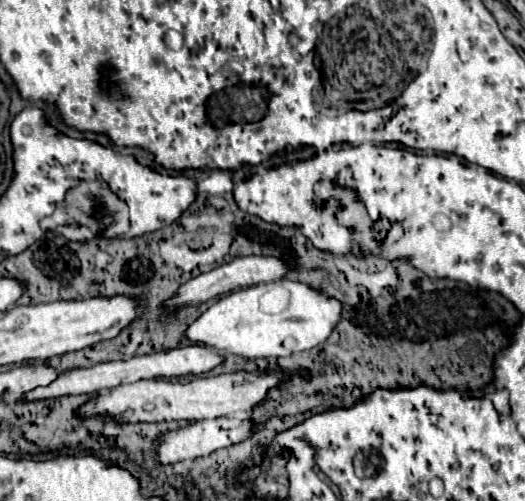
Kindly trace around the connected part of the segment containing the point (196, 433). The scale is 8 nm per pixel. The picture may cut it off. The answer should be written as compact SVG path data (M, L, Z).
M223 416L223 418L193 422L191 426L185 426L177 432L167 432L161 436L161 446L157 448L157 460L163 464L175 464L175 462L207 456L219 448L229 448L233 444L247 440L249 436L253 436L253 426L255 426L255 422L249 420L247 416L243 416L243 418L241 416Z

